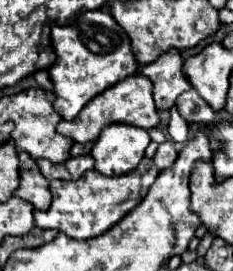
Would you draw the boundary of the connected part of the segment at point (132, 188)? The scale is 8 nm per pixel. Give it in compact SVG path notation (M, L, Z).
M144 156L142 164L138 164L134 172L126 172L122 176L102 176L100 172L90 170L74 182L54 180L50 182L52 204L46 212L34 210L34 224L38 228L60 230L66 236L72 236L76 240L88 240L100 236L116 222L120 222L134 206L140 204L140 200L146 196L148 188L156 180L156 176L158 176L156 164L152 162L152 158Z

